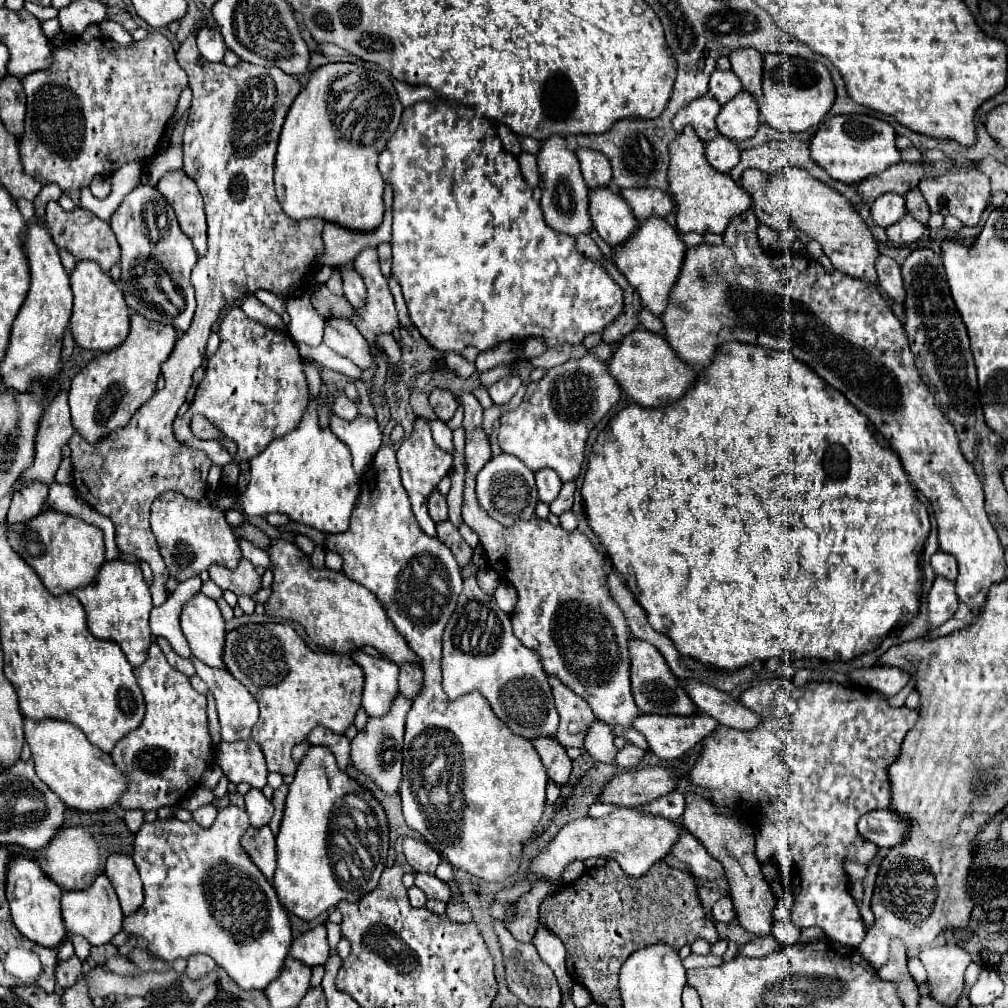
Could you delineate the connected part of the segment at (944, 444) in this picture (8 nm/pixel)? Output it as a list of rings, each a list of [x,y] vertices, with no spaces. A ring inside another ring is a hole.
[[[744,213],[728,225],[722,245],[702,243],[700,247],[688,247],[680,279],[670,295],[670,305],[666,313],[660,315],[666,325],[664,337],[686,363],[696,367],[708,367],[714,351],[726,341],[788,351],[814,369],[828,385],[838,389],[858,411],[866,413],[900,455],[912,485],[932,503],[938,521],[940,549],[958,559],[960,573],[956,591],[960,601],[970,609],[980,609],[988,599],[990,587],[1006,577],[1004,551],[998,533],[994,533],[988,513],[984,511],[982,485],[974,467],[960,451],[954,425],[938,409],[934,395],[920,377],[902,323],[892,313],[888,299],[872,283],[848,277],[836,269],[826,271],[816,259],[794,257],[792,253],[766,253],[758,243],[756,225],[756,215]]]

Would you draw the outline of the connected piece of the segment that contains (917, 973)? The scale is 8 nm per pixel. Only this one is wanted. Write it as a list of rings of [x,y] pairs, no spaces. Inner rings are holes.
[[[910,959],[910,961],[908,961],[908,969],[910,969],[910,973],[912,973],[912,977],[914,977],[916,983],[926,981],[926,969],[924,969],[924,965],[920,963],[920,959]]]

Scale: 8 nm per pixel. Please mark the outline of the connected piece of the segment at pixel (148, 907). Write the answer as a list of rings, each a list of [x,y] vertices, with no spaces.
[[[234,805],[226,807],[226,809],[220,809],[218,811],[218,817],[214,821],[214,825],[210,829],[202,829],[198,825],[194,825],[194,821],[178,821],[178,819],[164,819],[164,821],[154,821],[154,823],[144,823],[142,829],[136,833],[136,843],[134,843],[134,863],[140,871],[140,877],[144,881],[144,905],[130,917],[124,919],[124,931],[128,931],[130,935],[136,935],[136,937],[144,937],[148,941],[148,951],[154,955],[154,957],[160,957],[168,963],[172,963],[174,959],[178,957],[184,957],[188,959],[190,955],[196,955],[196,953],[204,953],[204,955],[210,955],[220,967],[224,967],[224,971],[242,987],[242,989],[260,989],[264,991],[268,987],[268,983],[272,983],[280,971],[282,971],[282,965],[284,965],[284,959],[288,957],[288,951],[290,951],[290,945],[292,945],[292,929],[288,927],[288,915],[286,911],[282,909],[282,905],[278,905],[278,897],[274,893],[274,887],[270,887],[270,883],[266,881],[266,877],[262,877],[262,873],[258,873],[256,865],[250,861],[250,857],[246,857],[244,849],[240,847],[240,837],[244,835],[244,831],[250,827],[250,819],[248,819],[248,813],[244,809],[238,809]]]

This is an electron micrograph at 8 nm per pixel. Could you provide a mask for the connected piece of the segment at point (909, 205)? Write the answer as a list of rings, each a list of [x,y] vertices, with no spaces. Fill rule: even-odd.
[[[914,187],[914,189],[910,189],[910,191],[906,193],[906,211],[908,211],[914,219],[918,219],[920,223],[926,223],[926,221],[928,221],[930,209],[926,209],[926,201],[924,201],[922,193],[918,193],[918,187]]]

